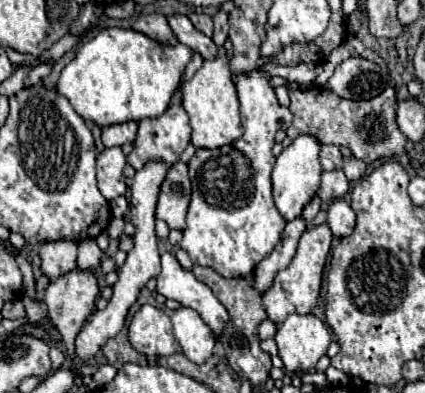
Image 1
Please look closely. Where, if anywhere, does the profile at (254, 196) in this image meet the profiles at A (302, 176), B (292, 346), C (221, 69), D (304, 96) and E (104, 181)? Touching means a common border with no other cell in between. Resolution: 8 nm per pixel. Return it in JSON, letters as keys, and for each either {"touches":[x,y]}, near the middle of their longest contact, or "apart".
{"A":{"touches":[272,193]},"B":"apart","C":{"touches":[239,110]},"D":{"touches":[291,118]},"E":"apart"}

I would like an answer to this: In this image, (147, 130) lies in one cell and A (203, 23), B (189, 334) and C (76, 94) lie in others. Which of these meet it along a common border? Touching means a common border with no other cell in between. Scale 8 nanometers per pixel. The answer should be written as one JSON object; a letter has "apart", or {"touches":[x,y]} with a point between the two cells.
{"A":"apart","B":"apart","C":{"touches":[157,116]}}

